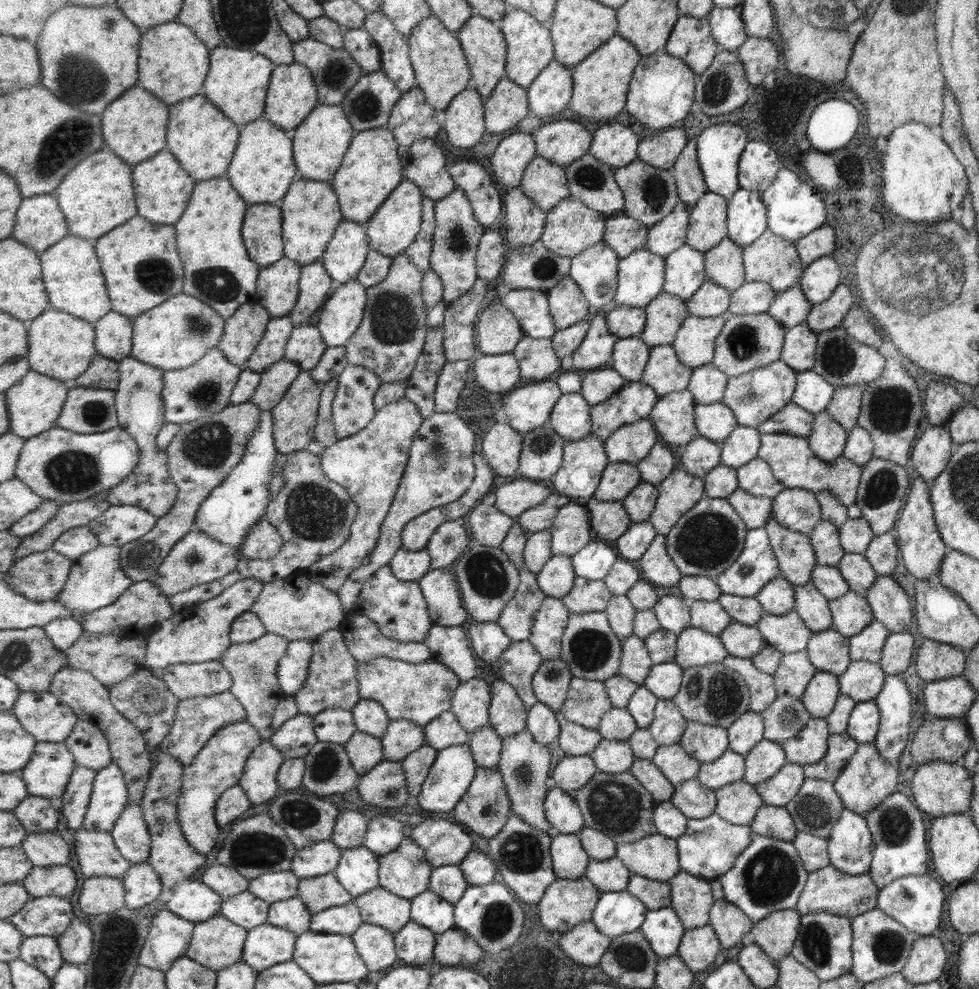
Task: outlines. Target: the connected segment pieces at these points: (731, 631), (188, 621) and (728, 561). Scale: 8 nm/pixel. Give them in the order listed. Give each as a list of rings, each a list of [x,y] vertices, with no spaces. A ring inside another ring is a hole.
[[[732,622],[718,637],[731,656],[744,659],[755,656],[765,645],[757,628],[737,622]]]
[[[256,578],[240,580],[226,588],[219,596],[190,608],[174,613],[171,619],[165,620],[149,637],[147,645],[146,668],[159,671],[174,664],[191,664],[197,662],[219,661],[224,652],[232,645],[230,633],[233,622],[244,612],[251,611],[263,590],[264,582]]]
[[[703,496],[667,535],[667,551],[684,575],[715,579],[741,555],[747,531],[730,502]]]

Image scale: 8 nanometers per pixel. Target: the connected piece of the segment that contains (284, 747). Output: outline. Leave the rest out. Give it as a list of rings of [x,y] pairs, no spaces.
[[[299,713],[276,730],[270,741],[287,759],[305,758],[320,741],[315,732],[314,716]]]

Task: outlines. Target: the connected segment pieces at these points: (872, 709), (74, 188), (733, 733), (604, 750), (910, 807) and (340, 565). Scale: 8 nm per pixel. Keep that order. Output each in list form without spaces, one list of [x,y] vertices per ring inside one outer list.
[[[873,701],[854,704],[846,724],[846,733],[856,742],[872,742],[878,729],[879,711]]]
[[[101,150],[93,156],[87,156],[67,174],[63,184],[57,188],[57,194],[71,234],[96,241],[138,215],[134,169],[131,170],[133,166],[125,162],[118,153]]]
[[[747,710],[726,728],[729,748],[733,752],[744,756],[747,751],[752,750],[755,743],[761,742],[762,732],[765,730],[765,724],[761,724],[761,717],[760,713]]]
[[[602,739],[592,756],[598,771],[615,775],[630,771],[637,757],[628,740]]]
[[[893,791],[864,817],[869,829],[872,859],[867,870],[869,878],[878,889],[903,876],[917,876],[927,872],[927,846],[925,846],[925,826],[921,811],[907,796]]]
[[[405,396],[387,403],[378,410],[375,418],[361,432],[340,439],[323,452],[322,469],[327,477],[347,488],[360,512],[353,524],[351,537],[344,546],[304,570],[309,578],[337,593],[351,576],[351,572],[357,571],[363,565],[363,561],[371,557],[379,542],[383,523],[390,514],[391,506],[402,484],[404,470],[410,457],[410,448],[424,419],[418,405],[413,404]]]

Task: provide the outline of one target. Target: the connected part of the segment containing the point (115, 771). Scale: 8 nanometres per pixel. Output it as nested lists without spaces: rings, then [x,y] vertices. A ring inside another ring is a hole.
[[[115,762],[98,770],[84,828],[112,832],[130,802],[130,788]]]

